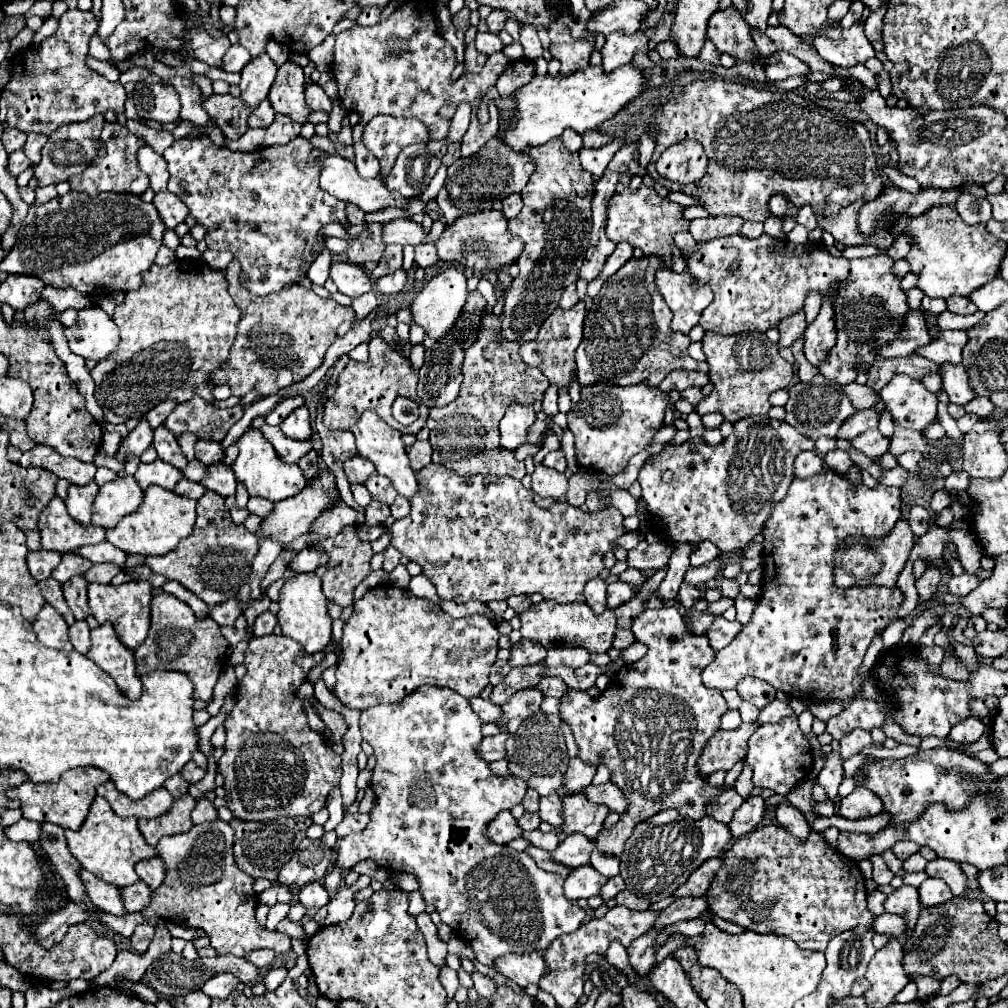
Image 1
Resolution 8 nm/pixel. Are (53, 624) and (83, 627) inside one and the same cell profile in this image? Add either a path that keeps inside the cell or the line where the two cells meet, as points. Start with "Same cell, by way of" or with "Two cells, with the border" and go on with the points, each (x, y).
Two cells, with the border (68, 626), (69, 640), (71, 641), (71, 644), (73, 645), (74, 649)

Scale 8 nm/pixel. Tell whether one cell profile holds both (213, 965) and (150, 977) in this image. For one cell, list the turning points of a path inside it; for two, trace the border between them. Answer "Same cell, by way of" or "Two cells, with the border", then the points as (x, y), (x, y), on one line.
Same cell, by way of (182, 979)

